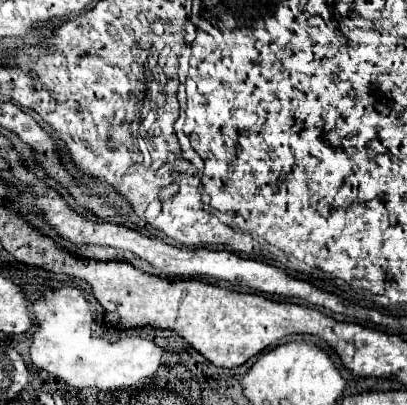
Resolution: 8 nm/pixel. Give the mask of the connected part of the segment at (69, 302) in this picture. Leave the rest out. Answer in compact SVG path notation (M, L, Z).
M61 288L51 296L33 304L37 330L33 334L31 360L35 366L63 378L75 388L121 388L131 386L147 376L153 376L161 366L163 350L149 338L121 336L111 342L105 336L95 336L93 314L89 300L79 288Z

